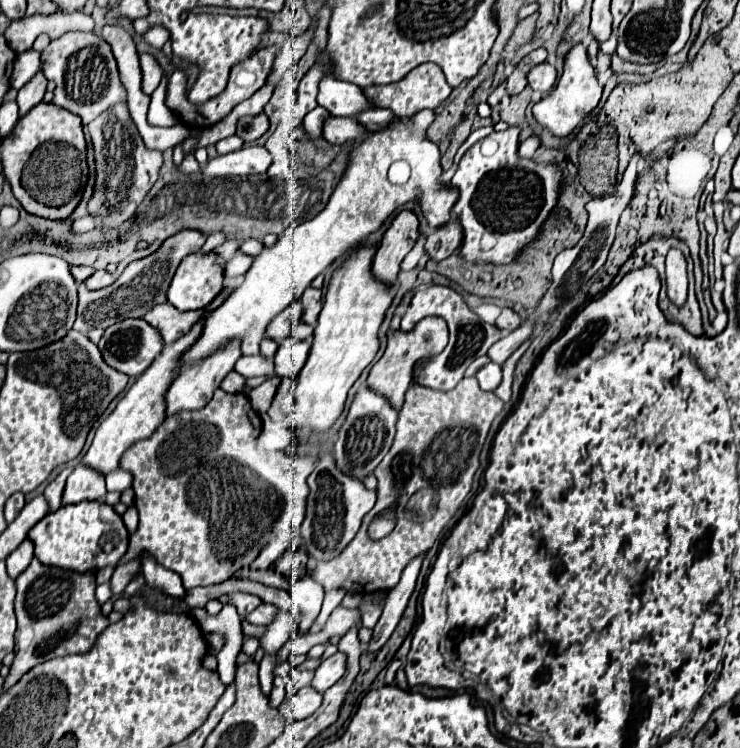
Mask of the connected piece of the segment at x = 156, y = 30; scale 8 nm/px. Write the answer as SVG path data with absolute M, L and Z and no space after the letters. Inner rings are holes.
M150 26L150 30L146 30L146 36L142 36L150 46L162 48L164 42L170 38L168 30L164 26Z

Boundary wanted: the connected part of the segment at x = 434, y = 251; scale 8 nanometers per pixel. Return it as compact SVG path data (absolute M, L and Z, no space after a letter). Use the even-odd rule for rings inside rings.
M452 218L452 222L448 222L446 226L442 226L440 230L434 230L424 244L426 254L436 260L442 262L444 258L448 258L454 250L458 250L462 244L462 226L456 222L456 218Z

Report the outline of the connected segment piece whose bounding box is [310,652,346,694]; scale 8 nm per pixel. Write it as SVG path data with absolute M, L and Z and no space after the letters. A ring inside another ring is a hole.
M336 652L334 656L326 658L314 672L314 678L310 682L310 686L314 690L318 690L320 694L324 694L330 686L334 686L338 682L338 678L344 674L344 666L346 666L346 656L342 652Z

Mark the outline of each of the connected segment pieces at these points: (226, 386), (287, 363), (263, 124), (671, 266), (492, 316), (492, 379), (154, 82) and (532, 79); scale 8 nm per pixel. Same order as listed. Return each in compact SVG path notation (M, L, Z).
M230 372L224 380L222 380L222 386L220 386L222 390L226 390L226 392L230 392L230 394L236 394L236 392L240 392L242 388L244 388L244 376L240 376L240 374L236 374L236 372Z
M286 338L274 354L276 374L280 378L296 378L308 358L308 352L310 352L310 340L298 342L294 338Z
M264 112L256 116L242 116L236 124L236 136L240 136L244 142L254 142L268 130L268 126L270 122Z
M672 248L666 254L666 292L668 292L668 298L676 306L682 306L686 302L686 290L688 290L686 258L680 250Z
M482 304L482 306L478 306L474 312L476 312L476 316L478 316L482 322L494 324L496 318L498 318L498 314L500 314L500 308L498 308L498 306L492 306L492 304Z
M486 364L482 370L478 370L476 380L482 390L496 390L502 380L502 370L498 364Z
M140 52L140 70L142 70L142 92L151 96L162 80L162 68L150 54Z
M548 62L538 64L538 66L534 66L534 68L528 72L526 80L528 80L528 86L530 86L532 90L538 90L538 92L546 94L546 92L552 90L552 86L554 86L554 82L556 82L556 68L550 66Z

